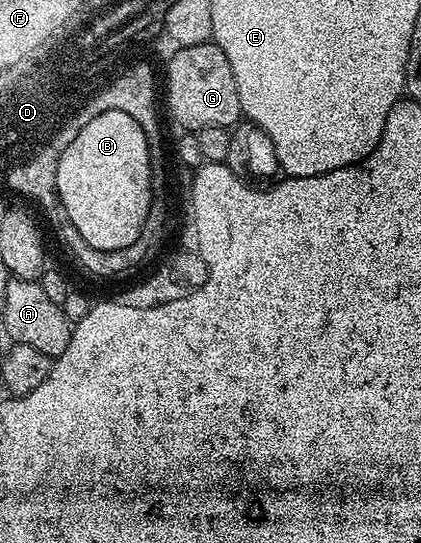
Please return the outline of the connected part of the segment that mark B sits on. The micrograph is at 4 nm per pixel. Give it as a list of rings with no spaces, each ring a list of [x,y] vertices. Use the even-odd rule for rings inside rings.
[[[106,111],[89,120],[59,158],[54,189],[65,221],[76,226],[84,240],[98,249],[128,248],[142,236],[150,208],[149,144],[137,121],[122,111]]]

